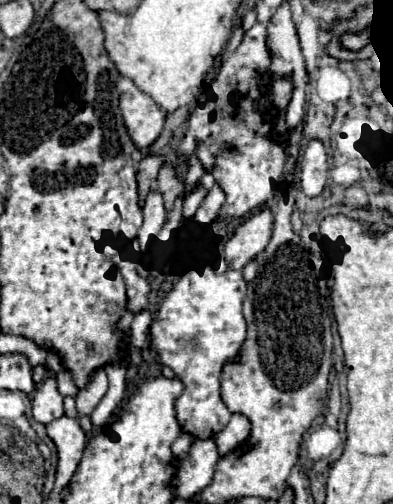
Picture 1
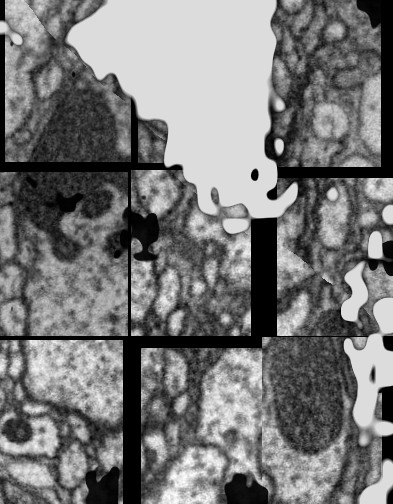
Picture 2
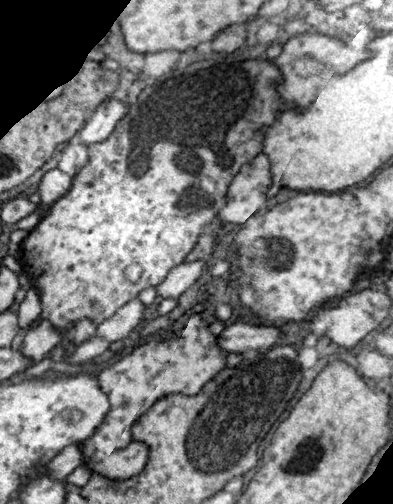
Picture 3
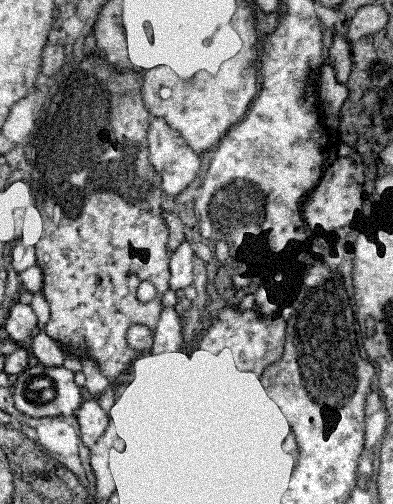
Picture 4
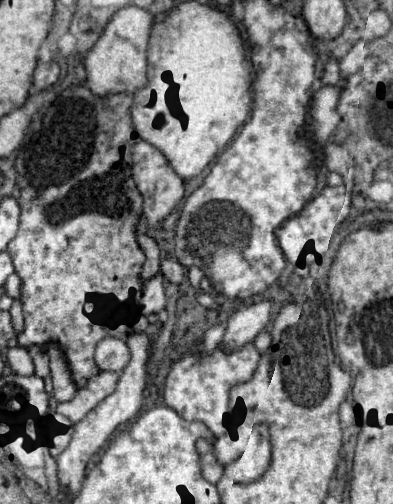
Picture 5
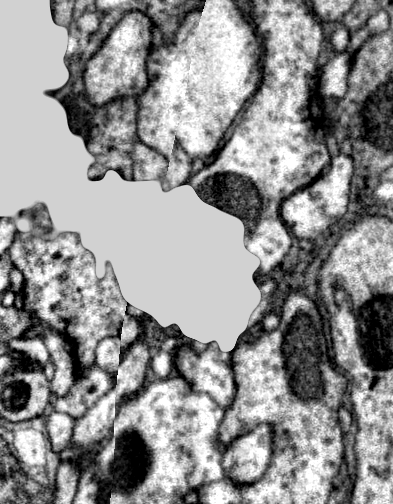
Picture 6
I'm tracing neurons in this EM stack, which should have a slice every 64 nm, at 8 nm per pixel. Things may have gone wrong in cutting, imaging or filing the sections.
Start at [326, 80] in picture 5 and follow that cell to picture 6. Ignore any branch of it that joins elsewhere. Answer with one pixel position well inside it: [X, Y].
[341, 38]

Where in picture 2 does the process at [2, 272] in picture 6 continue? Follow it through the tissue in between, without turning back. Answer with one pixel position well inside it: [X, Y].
[11, 279]

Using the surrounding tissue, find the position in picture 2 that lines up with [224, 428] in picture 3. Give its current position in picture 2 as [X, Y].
[306, 401]

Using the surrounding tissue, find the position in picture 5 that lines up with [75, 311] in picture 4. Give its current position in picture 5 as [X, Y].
[49, 324]

